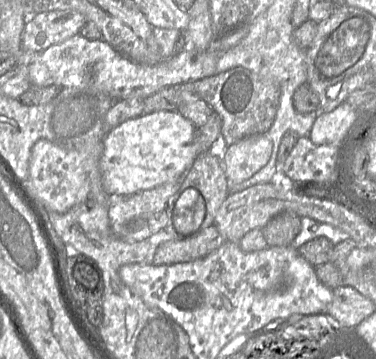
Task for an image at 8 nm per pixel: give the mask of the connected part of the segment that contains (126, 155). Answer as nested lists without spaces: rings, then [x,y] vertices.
[[[156,111],[149,114],[144,114],[140,117],[127,120],[120,124],[119,126],[109,130],[104,139],[103,139],[103,152],[99,159],[99,169],[101,173],[102,184],[105,191],[109,196],[125,196],[125,195],[134,195],[136,193],[153,189],[155,187],[161,186],[170,182],[182,182],[184,181],[184,175],[189,170],[189,168],[194,163],[195,159],[202,152],[198,149],[198,145],[194,140],[194,132],[196,126],[187,118],[185,118],[178,111]]]

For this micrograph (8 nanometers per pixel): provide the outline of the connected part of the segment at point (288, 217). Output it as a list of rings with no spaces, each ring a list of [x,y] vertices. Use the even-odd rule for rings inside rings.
[[[283,211],[272,217],[263,227],[268,247],[291,246],[302,228],[301,217],[292,211]]]

